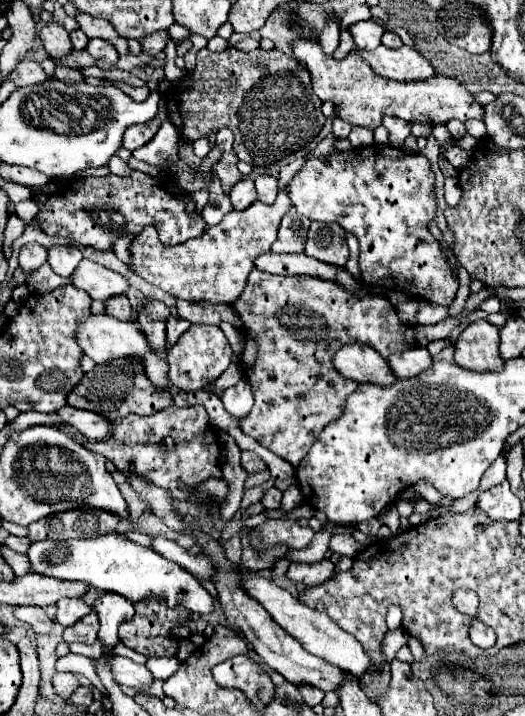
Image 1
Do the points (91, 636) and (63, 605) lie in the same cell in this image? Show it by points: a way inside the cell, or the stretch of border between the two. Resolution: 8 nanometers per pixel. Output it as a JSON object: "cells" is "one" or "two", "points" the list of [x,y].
{"cells":"two","points":[[65,628],[78,624],[79,620],[83,619],[83,616],[86,616],[87,614],[90,614],[92,611],[94,611]]}

